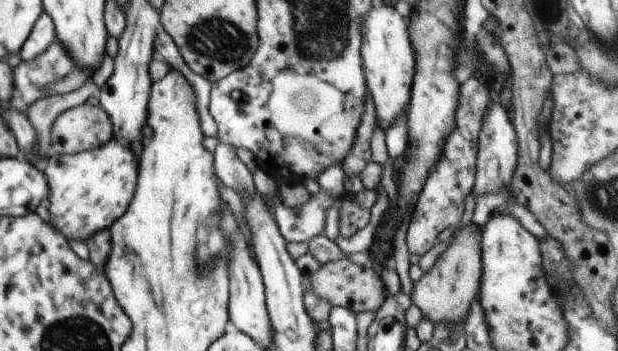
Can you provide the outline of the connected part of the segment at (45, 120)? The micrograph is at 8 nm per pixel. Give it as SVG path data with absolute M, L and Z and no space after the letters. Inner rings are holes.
M92 79L73 92L64 92L61 95L51 95L37 99L25 112L30 120L31 126L37 135L36 147L32 150L38 162L37 168L45 167L46 162L53 156L52 152L52 124L58 116L74 106L83 104L91 98L97 86Z

